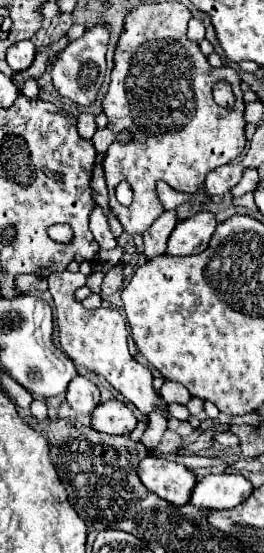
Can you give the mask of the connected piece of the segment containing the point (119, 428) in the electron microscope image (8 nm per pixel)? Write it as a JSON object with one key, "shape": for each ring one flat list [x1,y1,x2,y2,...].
{"shape":[[110,399,92,411,92,427,108,435,128,435,136,427,136,417,122,401]]}

